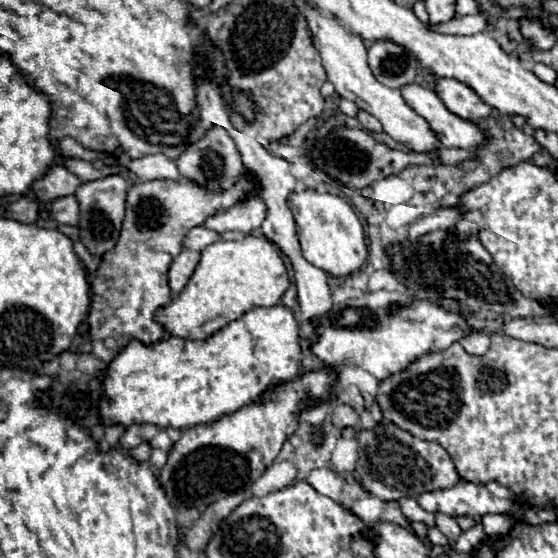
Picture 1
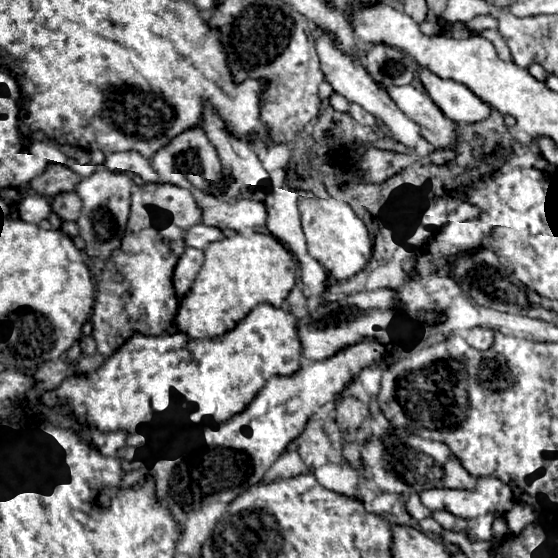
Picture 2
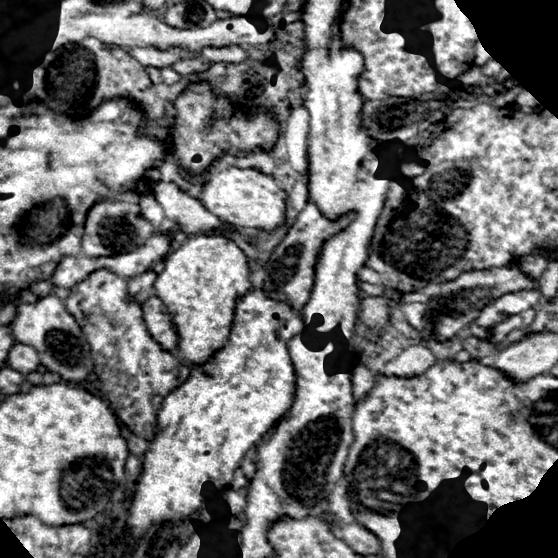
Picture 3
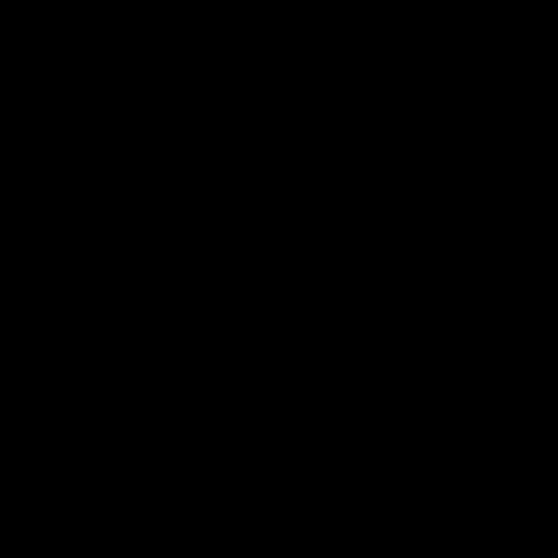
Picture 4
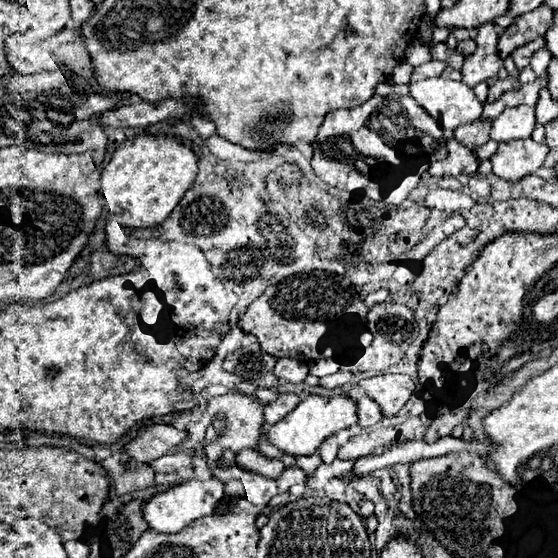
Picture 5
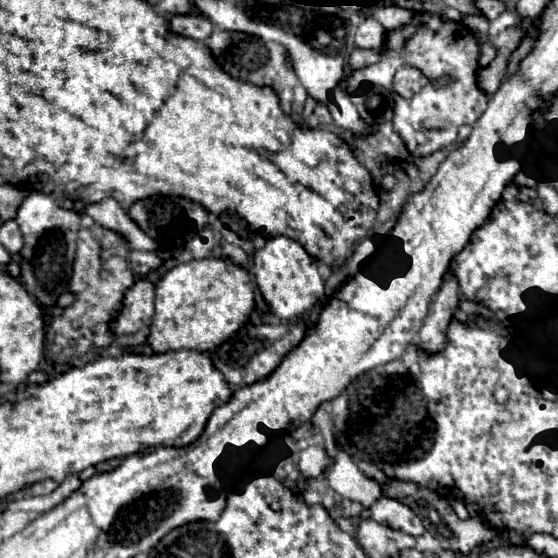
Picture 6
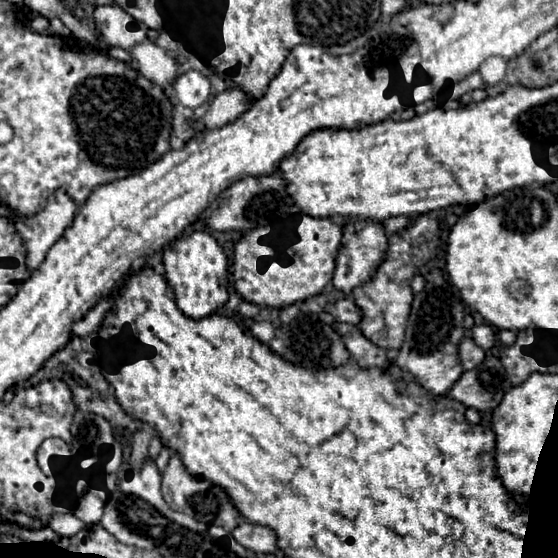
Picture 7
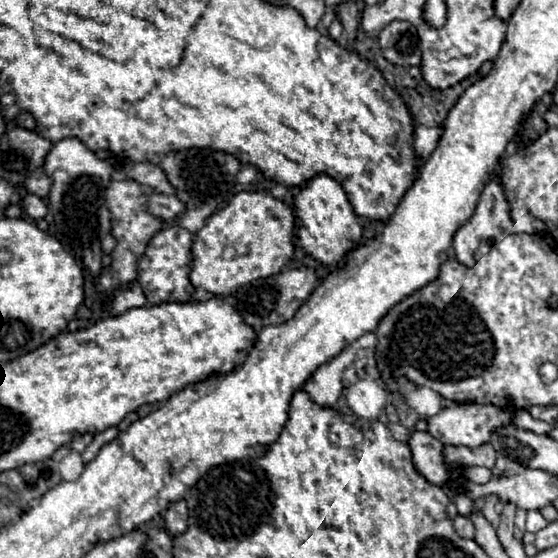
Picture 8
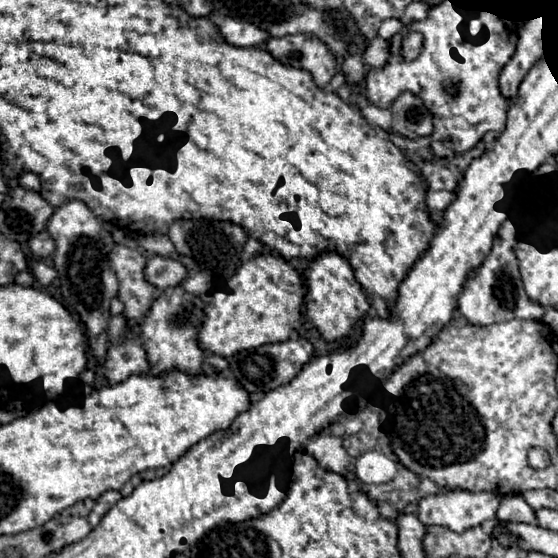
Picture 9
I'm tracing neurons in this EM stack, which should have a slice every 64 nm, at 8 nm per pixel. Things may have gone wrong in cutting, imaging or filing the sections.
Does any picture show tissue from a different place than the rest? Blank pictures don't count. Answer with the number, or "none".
5

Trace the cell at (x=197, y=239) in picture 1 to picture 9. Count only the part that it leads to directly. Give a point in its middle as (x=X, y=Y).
(x=163, y=273)

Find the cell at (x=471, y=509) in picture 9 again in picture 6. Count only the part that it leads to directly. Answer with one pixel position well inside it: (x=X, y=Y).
(x=390, y=513)

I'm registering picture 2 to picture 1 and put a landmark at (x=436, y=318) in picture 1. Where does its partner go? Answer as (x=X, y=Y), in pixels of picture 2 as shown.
(x=440, y=316)

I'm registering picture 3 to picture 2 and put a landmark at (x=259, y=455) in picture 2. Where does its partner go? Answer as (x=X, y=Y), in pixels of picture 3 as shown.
(x=336, y=405)

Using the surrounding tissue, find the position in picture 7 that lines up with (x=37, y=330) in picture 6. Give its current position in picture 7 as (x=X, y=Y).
(x=454, y=255)

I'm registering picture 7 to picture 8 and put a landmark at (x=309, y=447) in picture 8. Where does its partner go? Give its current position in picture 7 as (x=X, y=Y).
(x=252, y=49)

